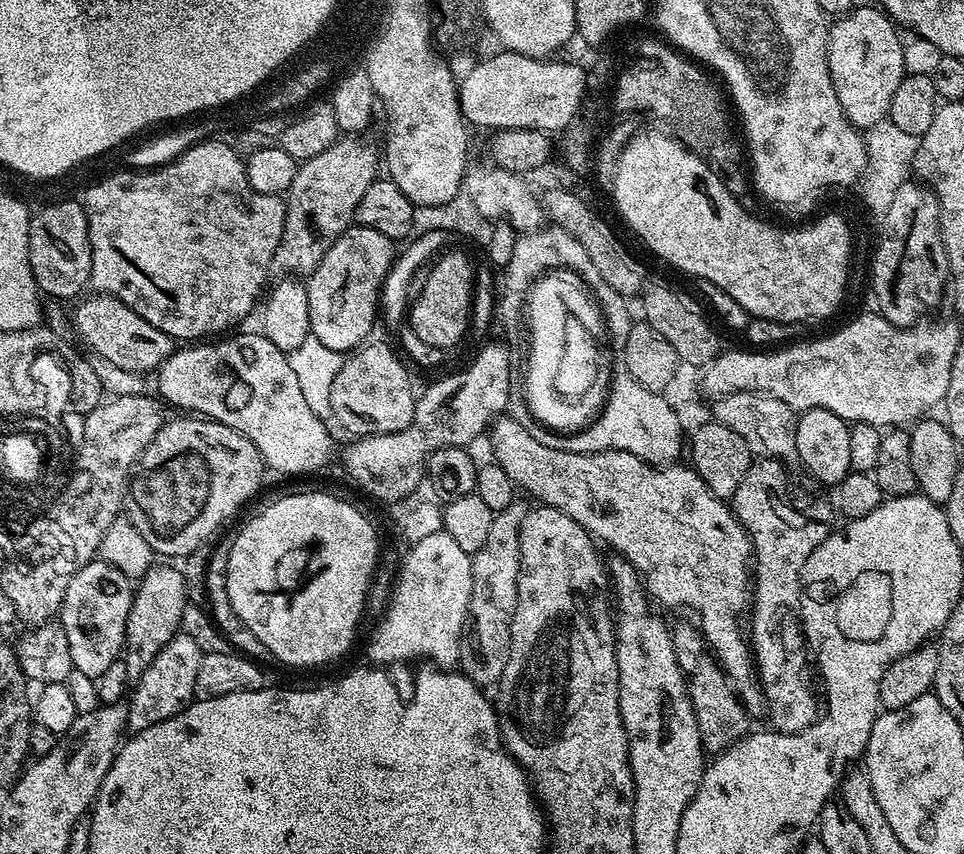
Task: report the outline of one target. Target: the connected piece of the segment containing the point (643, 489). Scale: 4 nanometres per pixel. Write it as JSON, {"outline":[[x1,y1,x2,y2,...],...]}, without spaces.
{"outline":[[511,414,501,415,499,419,497,419,495,423,491,425,490,431,492,431,492,452,494,455,496,455,493,456,495,463,503,466,503,468,506,470,506,474,510,474,510,478,516,484,517,489,519,489,521,493,529,492,529,494,532,495,534,499,536,499,536,502,539,502,541,505,562,510,562,514,566,514,570,518,574,518,574,522,578,522,578,526,585,528,589,536,595,538,597,541,605,540,605,542,608,543,614,551,616,551,613,553,619,554,621,557,623,557,623,559,627,560,628,563,631,564,637,572,639,572,641,581,644,586,644,591,648,593,649,597,651,597,655,603,657,600,657,602,660,603,664,608,689,608,689,610,692,612,700,612,698,627,700,631,704,633,704,639,706,641,707,647,710,649,711,655,714,657,716,663,724,669,724,672,726,675,728,675,729,680,731,680,733,685,735,685,735,687,738,689,738,695,740,699,744,701,745,708,747,708,749,713,752,714,756,714,756,711,758,711,759,708,763,709,765,707,766,701,764,699,764,693,760,691,759,683,757,683,757,681,754,679,754,661,752,658,752,649,750,647,749,641,746,639,745,629,744,632,742,629,740,629,740,619,742,619,743,616,745,619,746,613,750,608,750,565,754,560,752,554,752,543,749,542,748,535,744,533,744,528,742,525,739,524,736,520,736,515,733,514,731,507,729,507,725,501,719,500,719,498,715,496,712,491,710,491,710,489,706,486,706,482,702,482,700,475,698,475,691,466,684,466,684,468,680,468,681,466,657,466,655,464,648,464,646,461,638,459,634,454,630,454,629,452,587,452,586,454,570,454,566,450,550,450,550,446,546,446,542,442,538,442,535,440,535,438,530,438,530,434,526,434,526,430,522,430,522,426,511,416]]}

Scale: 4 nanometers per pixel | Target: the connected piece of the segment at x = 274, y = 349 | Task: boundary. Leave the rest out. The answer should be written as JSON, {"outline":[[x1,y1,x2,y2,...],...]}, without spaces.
{"outline":[[248,332,245,336,232,336,217,339,215,342,196,342,191,346,184,346,181,350,173,351,172,355,160,365,158,369,158,377,160,376,160,392,172,404,177,404,180,408,193,408,193,413,199,414,201,417,209,420,217,420,220,424,230,426,234,430,238,430,246,438,250,438,250,442,254,442,254,446,260,451,260,457,263,458,265,465,269,469,272,468,276,472,285,472,288,476,300,476,303,472,316,472,328,460,328,451,332,448,332,440,328,437,328,428,323,419,316,416,315,412,310,410,309,403,306,402,305,395,299,390,298,378,295,377,294,370,291,369,291,362,285,353,278,350,278,346,274,346,274,342,270,342,263,334,256,336,252,332]]}

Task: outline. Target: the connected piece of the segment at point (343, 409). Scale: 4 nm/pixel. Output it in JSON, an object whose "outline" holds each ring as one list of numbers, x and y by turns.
{"outline":[[365,343,355,349,343,361,341,369,334,377,333,385,330,387,331,415,340,419,340,424,350,431,356,432,357,437,371,436,382,432,397,432,406,430,406,426,412,424,412,419,416,413,416,401,418,399,417,389,412,389,412,380,408,377,408,368,396,357,397,349,391,348,388,344]]}

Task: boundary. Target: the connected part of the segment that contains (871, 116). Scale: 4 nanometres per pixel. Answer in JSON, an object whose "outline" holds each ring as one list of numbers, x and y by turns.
{"outline":[[853,7,850,12,841,15,828,30,828,65,830,78,834,86,834,94,838,94,838,102,846,114,846,118,855,128,867,130,877,124,883,125,888,120,890,98,894,98,894,90,898,90,898,82,904,77,904,63,902,62,902,46,904,45,897,25,879,7]]}

